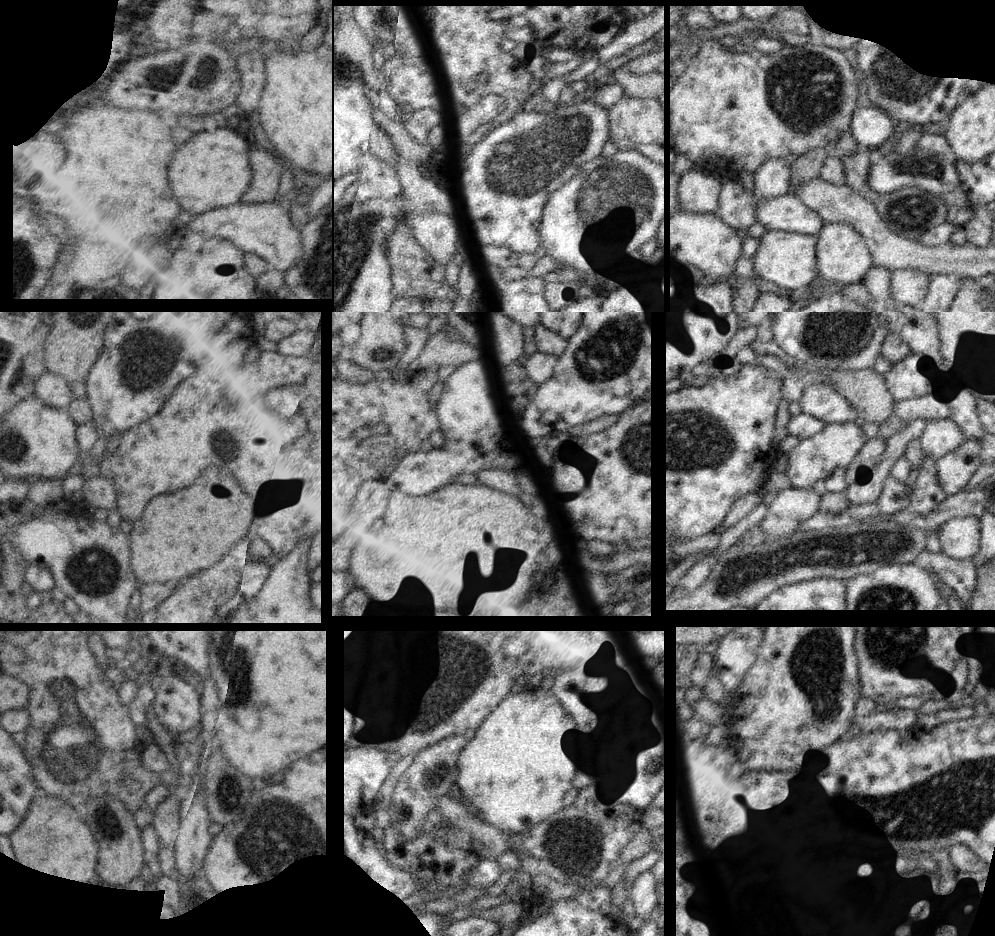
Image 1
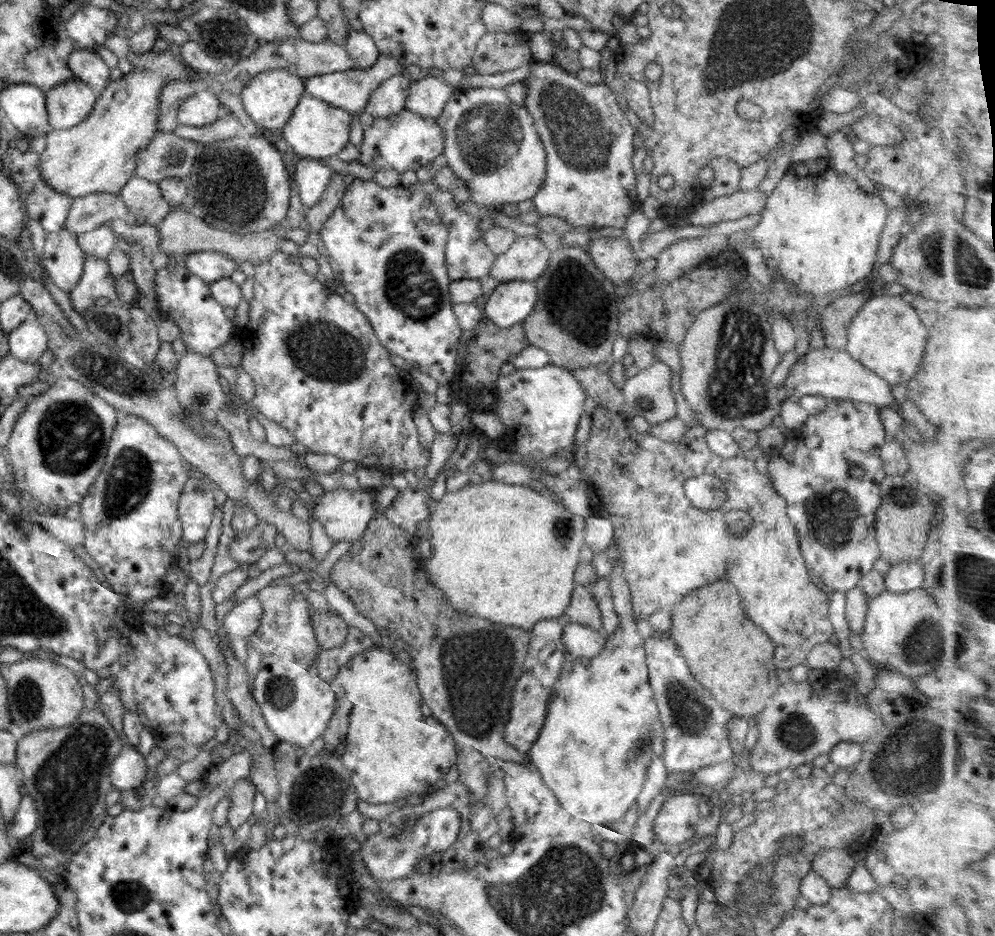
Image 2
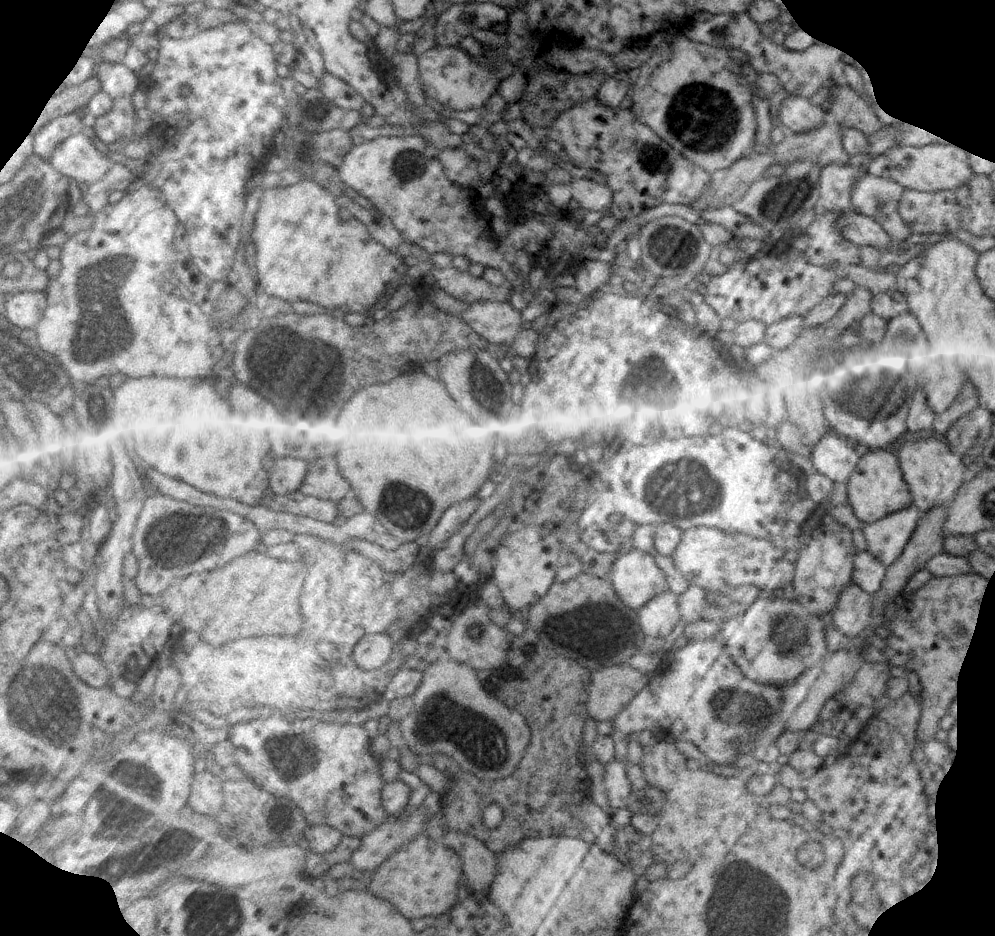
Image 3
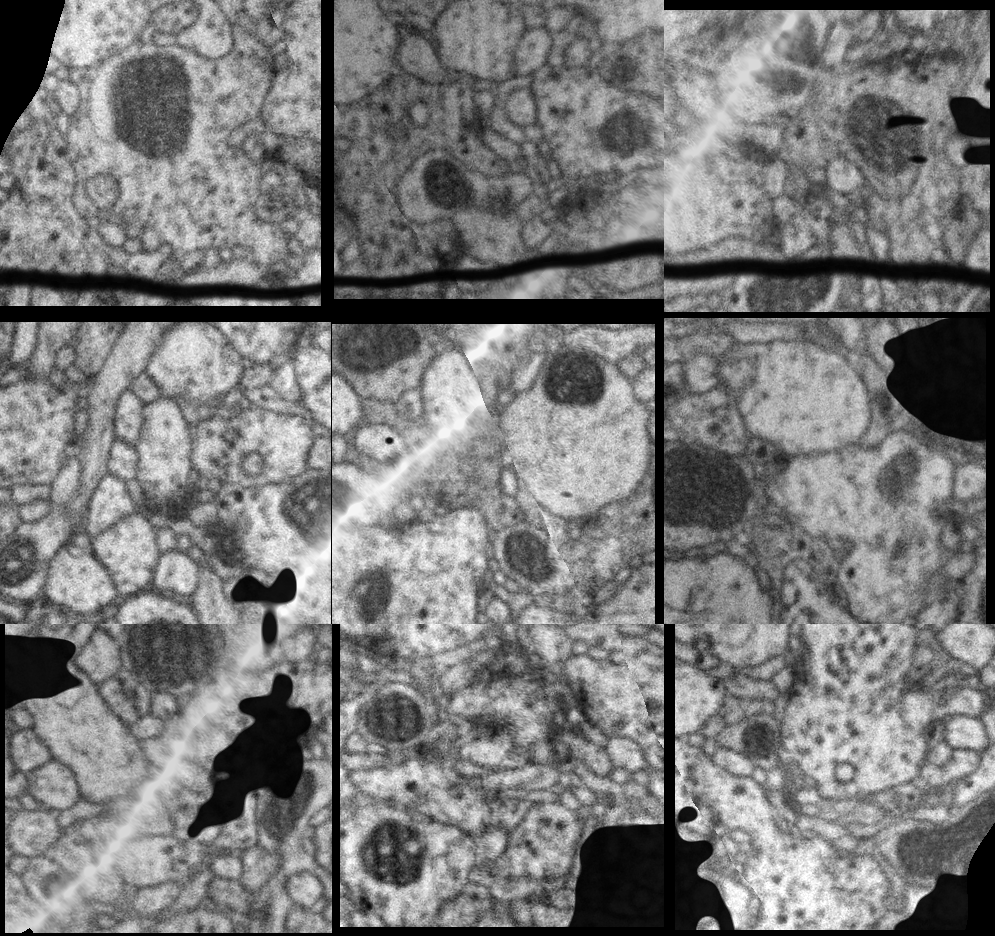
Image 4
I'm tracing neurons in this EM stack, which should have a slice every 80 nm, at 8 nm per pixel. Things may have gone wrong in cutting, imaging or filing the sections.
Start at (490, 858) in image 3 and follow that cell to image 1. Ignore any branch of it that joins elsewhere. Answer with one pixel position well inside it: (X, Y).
(262, 188)

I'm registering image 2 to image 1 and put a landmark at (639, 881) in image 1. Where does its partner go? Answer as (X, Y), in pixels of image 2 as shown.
(244, 804)

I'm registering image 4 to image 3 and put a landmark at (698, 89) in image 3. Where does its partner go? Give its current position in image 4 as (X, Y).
(403, 881)

